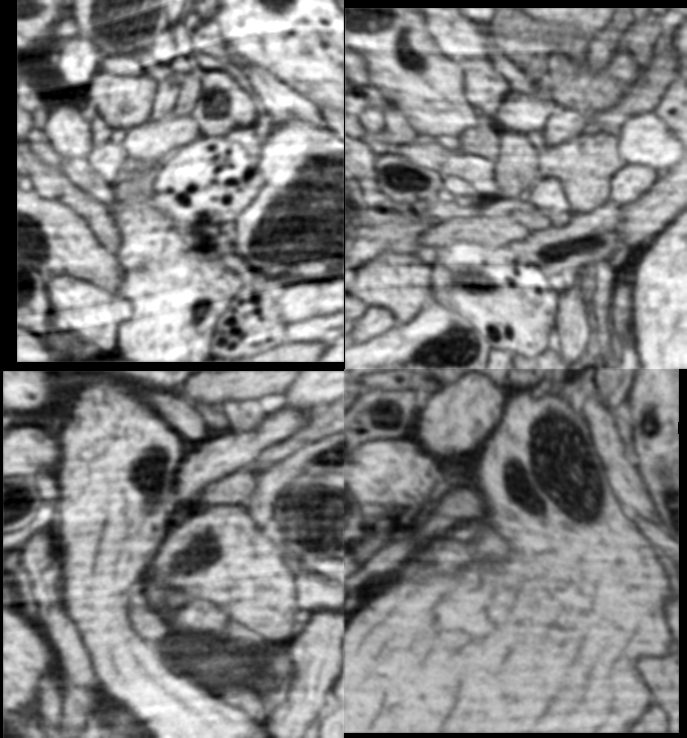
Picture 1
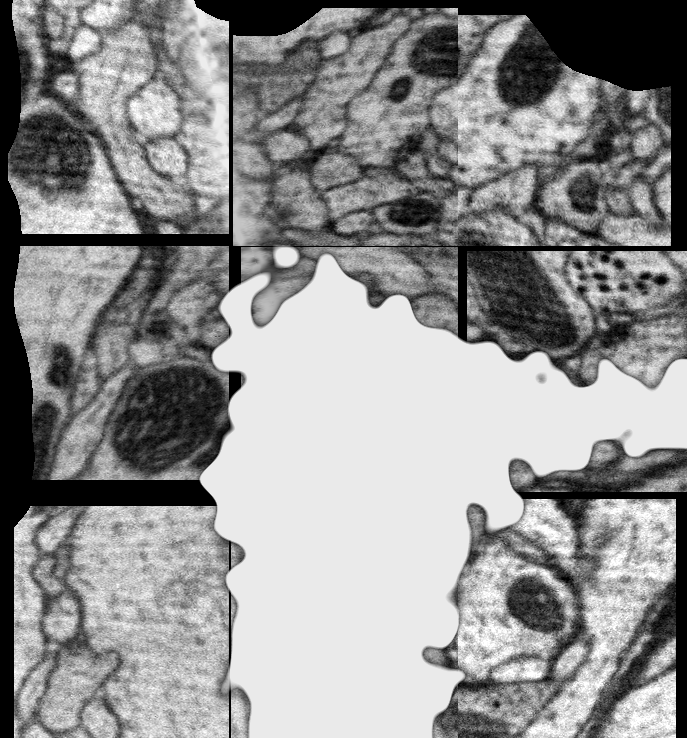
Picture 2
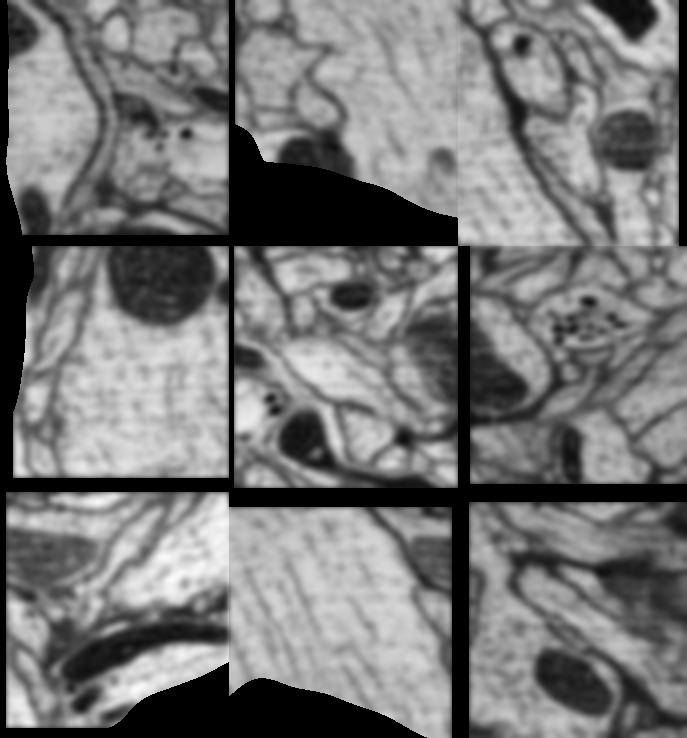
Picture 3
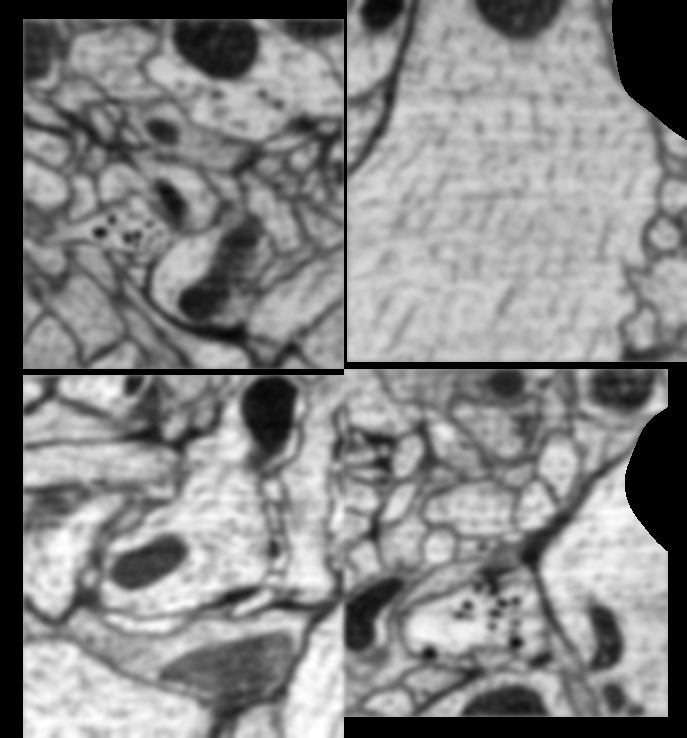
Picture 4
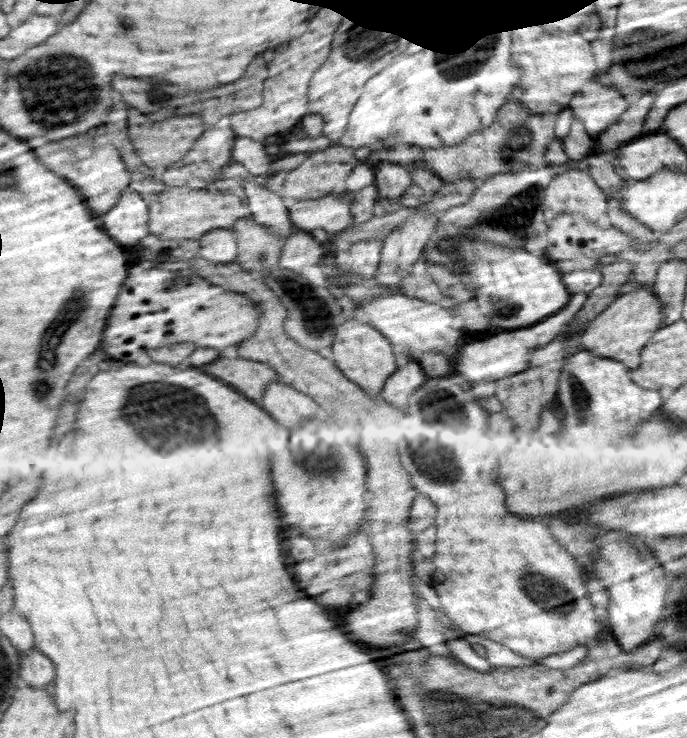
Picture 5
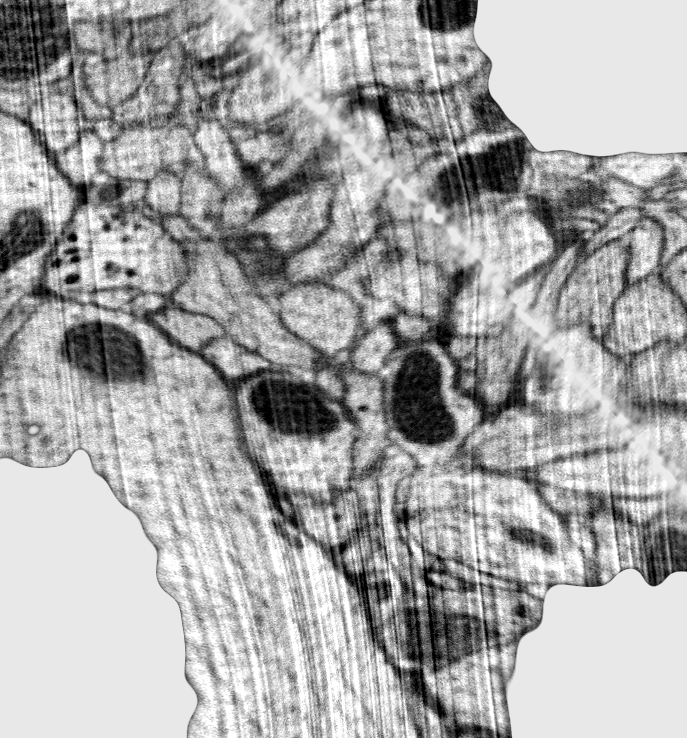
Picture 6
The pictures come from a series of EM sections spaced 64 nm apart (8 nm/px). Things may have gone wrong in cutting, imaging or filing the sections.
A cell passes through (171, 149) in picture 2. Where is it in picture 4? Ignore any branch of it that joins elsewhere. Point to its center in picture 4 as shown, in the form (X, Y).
(535, 512)

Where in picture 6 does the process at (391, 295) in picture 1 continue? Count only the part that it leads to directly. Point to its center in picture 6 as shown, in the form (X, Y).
(319, 316)

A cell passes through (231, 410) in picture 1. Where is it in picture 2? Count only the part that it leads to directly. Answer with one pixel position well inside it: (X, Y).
(520, 471)

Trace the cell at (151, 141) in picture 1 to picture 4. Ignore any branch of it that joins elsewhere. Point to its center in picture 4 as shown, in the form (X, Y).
(121, 177)

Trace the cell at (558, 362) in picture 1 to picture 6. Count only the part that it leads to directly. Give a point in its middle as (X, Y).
(189, 331)

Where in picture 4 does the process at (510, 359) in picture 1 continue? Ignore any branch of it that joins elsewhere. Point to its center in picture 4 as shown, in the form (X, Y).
(390, 706)

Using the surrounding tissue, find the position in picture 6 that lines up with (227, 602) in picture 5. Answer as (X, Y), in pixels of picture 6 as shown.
(240, 551)

